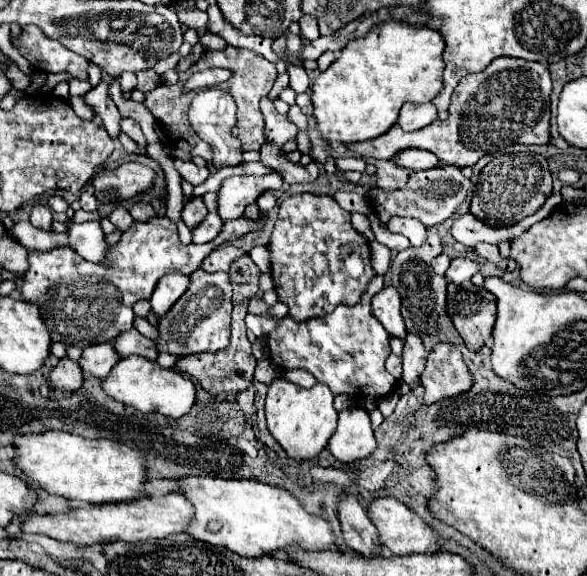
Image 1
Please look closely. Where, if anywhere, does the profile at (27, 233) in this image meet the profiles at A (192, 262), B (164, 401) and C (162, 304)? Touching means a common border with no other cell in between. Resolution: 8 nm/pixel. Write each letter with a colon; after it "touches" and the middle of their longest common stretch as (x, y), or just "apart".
A: touches (49, 249)
B: apart
C: apart

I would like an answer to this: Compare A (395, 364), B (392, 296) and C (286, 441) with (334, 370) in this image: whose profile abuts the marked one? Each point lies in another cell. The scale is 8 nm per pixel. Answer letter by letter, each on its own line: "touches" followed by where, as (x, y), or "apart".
A: touches (387, 370)
B: touches (375, 317)
C: touches (327, 387)

